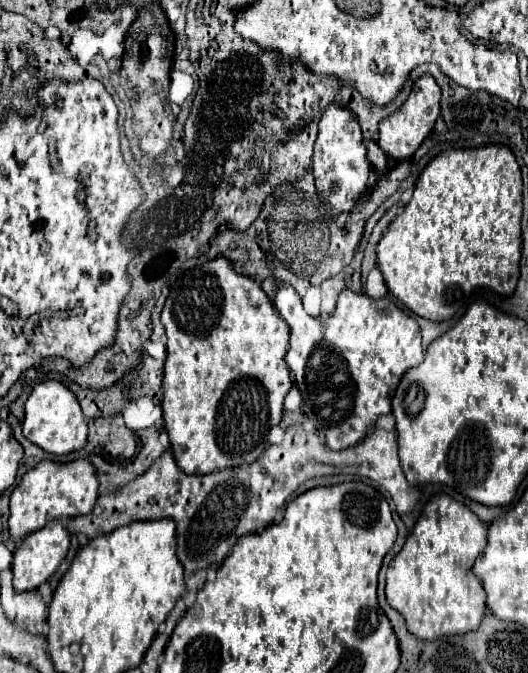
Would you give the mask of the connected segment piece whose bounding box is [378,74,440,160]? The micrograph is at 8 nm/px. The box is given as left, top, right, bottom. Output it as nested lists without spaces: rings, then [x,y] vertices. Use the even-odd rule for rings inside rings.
[[[424,74],[422,78],[418,78],[412,86],[412,92],[410,96],[406,98],[406,102],[398,108],[398,112],[390,114],[386,120],[380,122],[380,138],[378,138],[378,144],[380,148],[396,158],[396,160],[402,160],[402,158],[410,158],[418,146],[422,144],[422,140],[430,134],[430,130],[434,128],[434,122],[436,118],[440,116],[440,88],[436,84],[436,80],[430,76],[430,74]]]

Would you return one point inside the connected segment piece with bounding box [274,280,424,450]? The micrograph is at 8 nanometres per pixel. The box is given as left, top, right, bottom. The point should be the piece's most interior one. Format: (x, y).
(347, 368)

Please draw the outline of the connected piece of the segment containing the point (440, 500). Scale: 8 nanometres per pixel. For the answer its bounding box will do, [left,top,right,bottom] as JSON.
[386,494,486,640]

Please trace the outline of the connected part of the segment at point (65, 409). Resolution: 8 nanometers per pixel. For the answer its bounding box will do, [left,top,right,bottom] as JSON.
[22,380,86,454]

